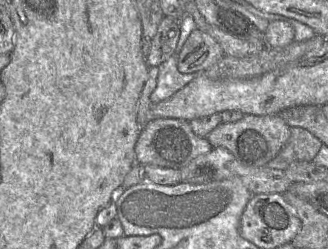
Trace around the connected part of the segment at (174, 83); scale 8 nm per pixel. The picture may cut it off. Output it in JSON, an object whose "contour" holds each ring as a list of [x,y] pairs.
{"contour":[[[172,55],[158,66],[156,88],[150,95],[152,104],[169,99],[198,75],[198,73],[179,72],[177,62],[177,55]]]}

